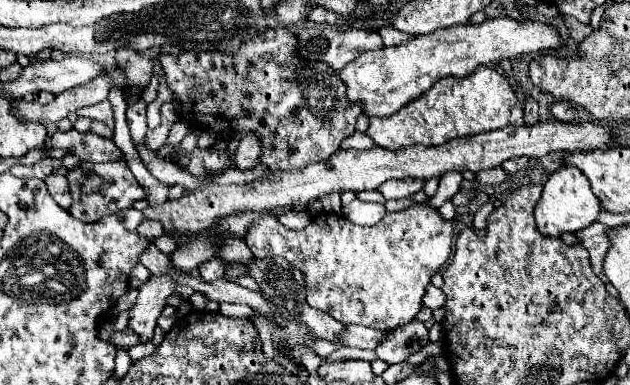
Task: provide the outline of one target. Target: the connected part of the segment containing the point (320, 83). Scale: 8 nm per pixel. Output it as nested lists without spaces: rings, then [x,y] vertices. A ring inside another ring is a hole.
[[[265,29],[253,41],[243,43],[235,53],[221,51],[183,51],[179,55],[161,55],[161,63],[165,69],[167,85],[179,99],[177,105],[165,103],[161,107],[161,125],[147,131],[145,145],[153,151],[163,147],[171,125],[177,117],[195,123],[201,129],[215,129],[221,135],[227,135],[227,127],[231,133],[243,131],[259,131],[263,135],[263,165],[279,171],[303,169],[309,163],[323,161],[331,153],[339,149],[343,137],[355,131],[355,121],[363,113],[361,103],[351,103],[347,99],[347,85],[341,81],[339,71],[329,67],[327,63],[313,63],[299,57],[299,37],[289,29]]]

